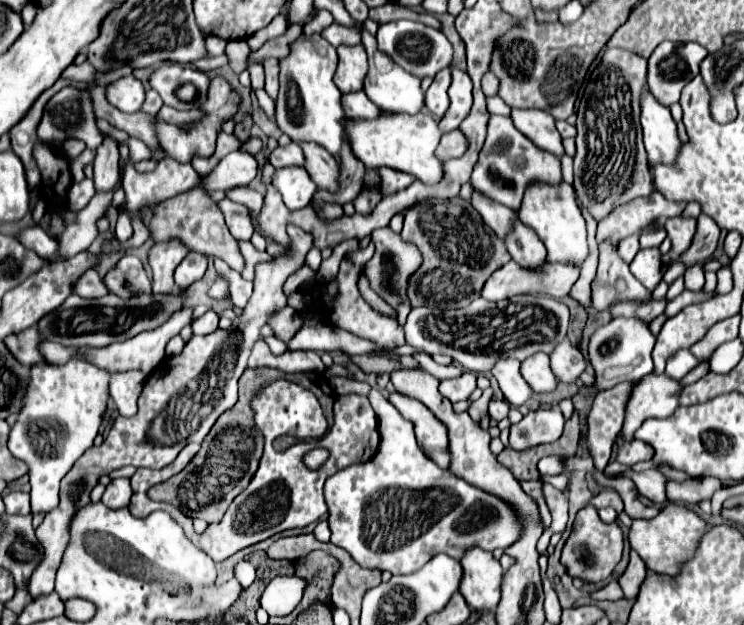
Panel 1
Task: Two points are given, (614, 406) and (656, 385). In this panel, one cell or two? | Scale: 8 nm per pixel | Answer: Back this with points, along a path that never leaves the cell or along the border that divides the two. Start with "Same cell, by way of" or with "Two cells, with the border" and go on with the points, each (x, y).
Two cells, with the border (615, 448), (616, 438), (618, 438), (619, 431), (622, 429), (622, 424), (624, 423), (626, 402), (628, 401), (630, 390), (634, 387), (635, 381)

